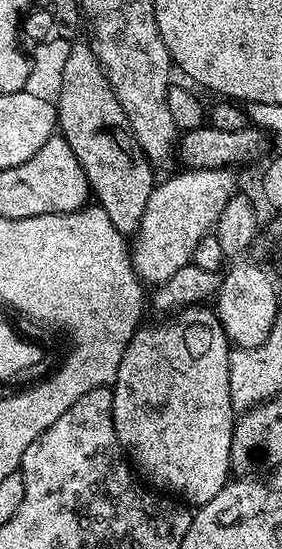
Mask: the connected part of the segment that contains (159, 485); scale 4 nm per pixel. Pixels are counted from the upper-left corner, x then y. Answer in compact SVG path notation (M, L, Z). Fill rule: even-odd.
M193 306L181 308L179 312L169 315L161 324L141 326L136 329L126 350L122 354L122 362L118 366L118 374L112 389L112 417L115 420L115 434L118 437L120 446L124 450L129 463L133 466L139 479L146 483L151 489L158 492L165 492L167 495L193 507L200 507L210 502L221 492L224 485L229 481L230 470L232 471L232 440L233 430L236 421L236 409L230 398L230 370L228 369L228 354L230 341L225 334L224 328L220 325L220 317L208 306Z

